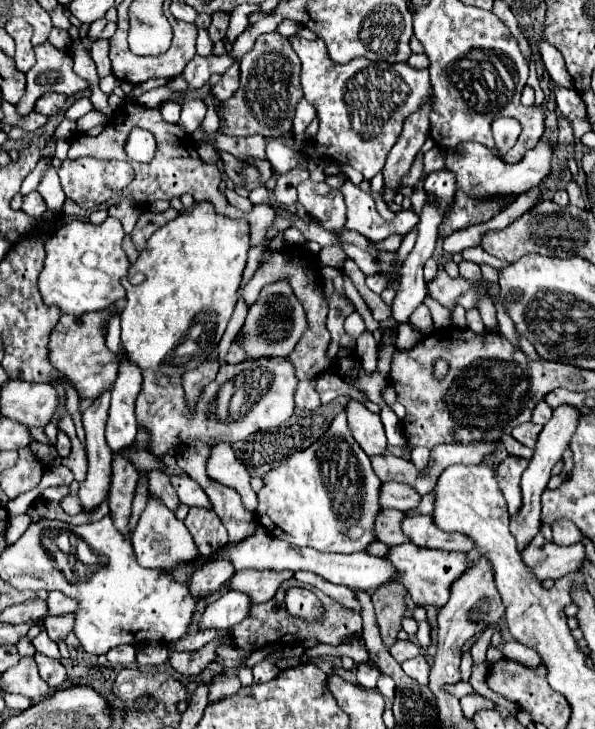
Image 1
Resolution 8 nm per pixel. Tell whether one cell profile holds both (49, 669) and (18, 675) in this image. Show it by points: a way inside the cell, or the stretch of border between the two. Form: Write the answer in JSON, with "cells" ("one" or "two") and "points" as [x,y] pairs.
{"cells":"two","points":[[34,657],[36,659],[36,664],[38,664],[40,676],[48,683],[49,689],[51,691]]}

